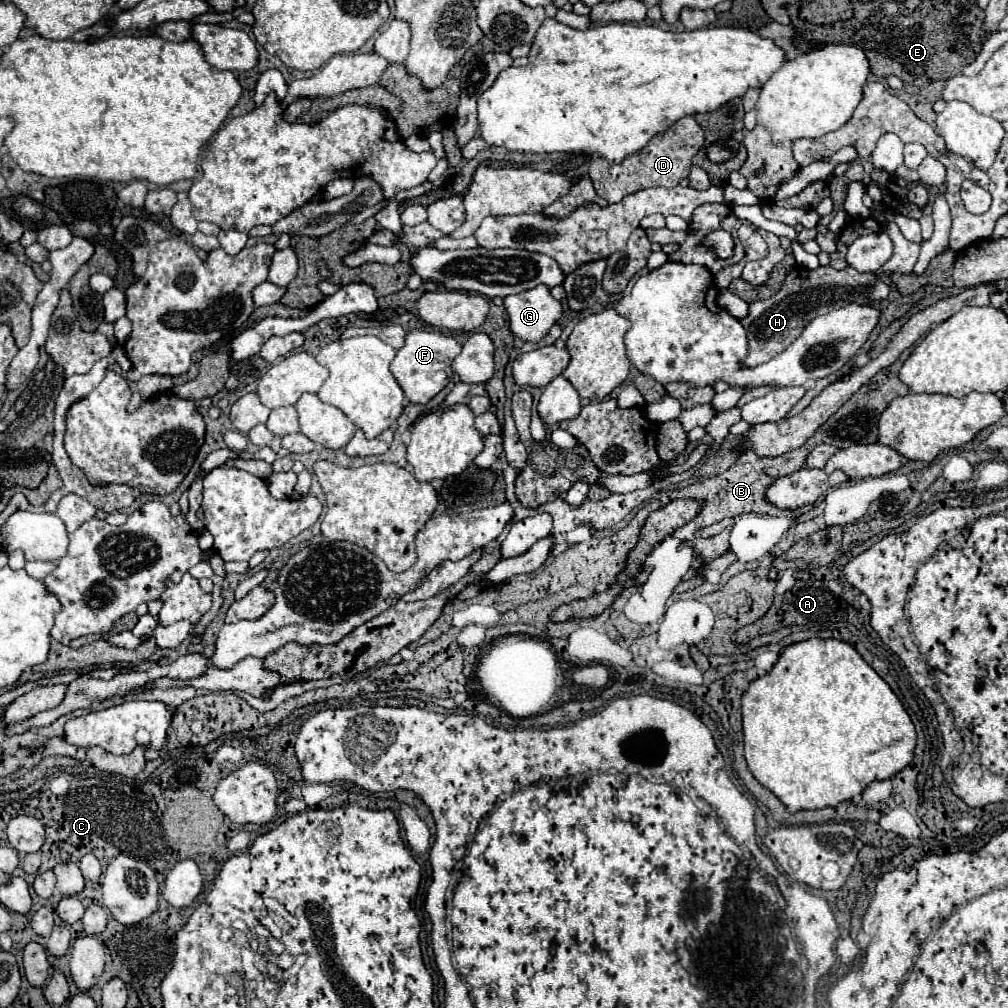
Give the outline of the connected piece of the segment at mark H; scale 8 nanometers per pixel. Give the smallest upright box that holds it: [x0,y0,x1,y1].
[742,265,890,365]

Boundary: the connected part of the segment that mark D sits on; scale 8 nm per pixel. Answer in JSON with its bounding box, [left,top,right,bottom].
[590,117,704,203]

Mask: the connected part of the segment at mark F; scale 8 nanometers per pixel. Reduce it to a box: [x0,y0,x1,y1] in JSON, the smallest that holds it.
[390,329,460,403]

